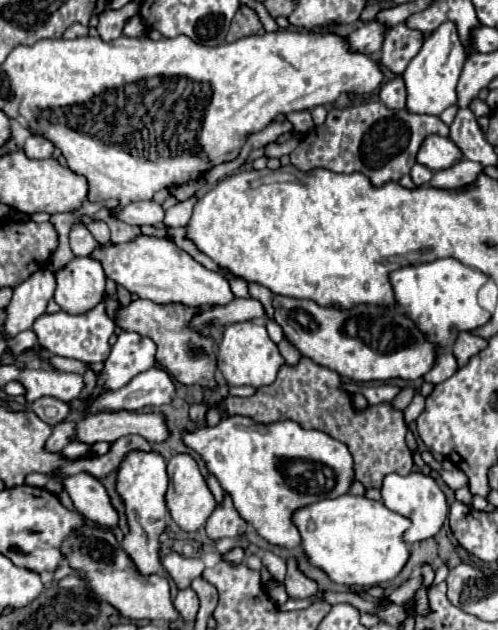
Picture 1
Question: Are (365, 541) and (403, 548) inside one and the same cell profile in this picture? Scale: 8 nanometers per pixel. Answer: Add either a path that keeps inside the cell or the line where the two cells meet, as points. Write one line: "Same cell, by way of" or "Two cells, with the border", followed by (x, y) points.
Same cell, by way of (394, 543)

